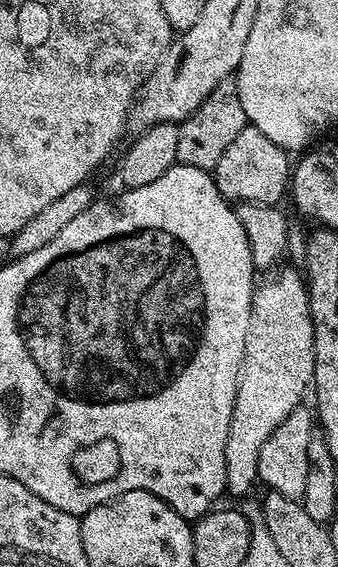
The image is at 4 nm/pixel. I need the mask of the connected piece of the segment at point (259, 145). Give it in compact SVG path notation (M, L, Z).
M246 125L243 133L231 141L223 153L219 165L212 171L213 180L224 199L243 203L262 203L268 207L280 204L291 187L291 159L271 137L259 133L252 125Z

